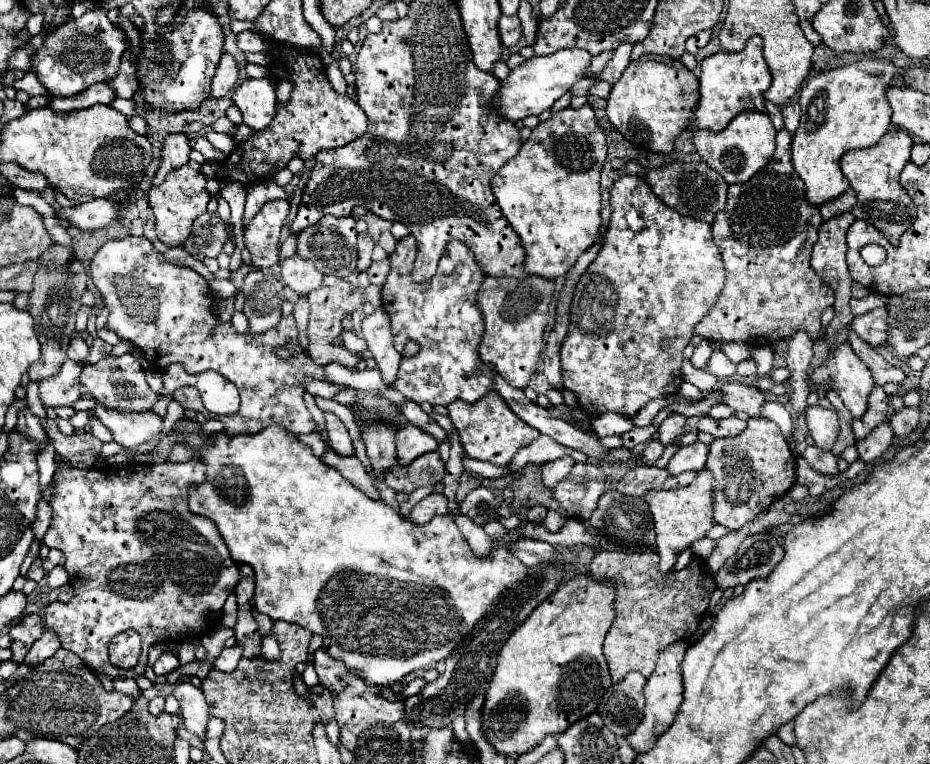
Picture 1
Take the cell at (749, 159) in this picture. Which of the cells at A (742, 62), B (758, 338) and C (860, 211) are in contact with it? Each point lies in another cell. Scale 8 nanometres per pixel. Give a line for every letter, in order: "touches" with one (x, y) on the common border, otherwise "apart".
A: touches (714, 130)
B: touches (762, 168)
C: apart

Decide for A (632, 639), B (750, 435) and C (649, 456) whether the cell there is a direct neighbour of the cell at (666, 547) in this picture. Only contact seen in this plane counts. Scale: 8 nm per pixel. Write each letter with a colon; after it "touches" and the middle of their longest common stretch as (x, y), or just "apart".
A: touches (658, 563)
B: touches (712, 493)
C: apart

